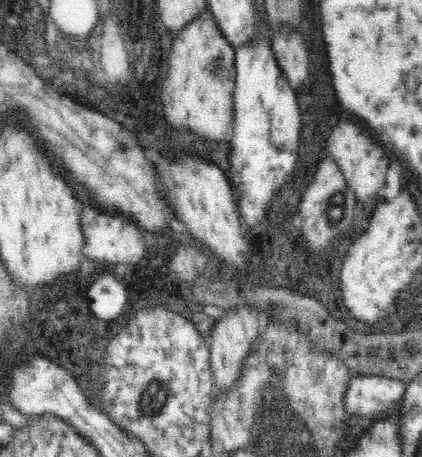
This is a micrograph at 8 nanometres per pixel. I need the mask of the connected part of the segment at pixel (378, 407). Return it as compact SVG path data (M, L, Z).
M350 372L348 384L342 394L344 410L378 418L386 413L387 406L404 398L404 386L398 380Z

